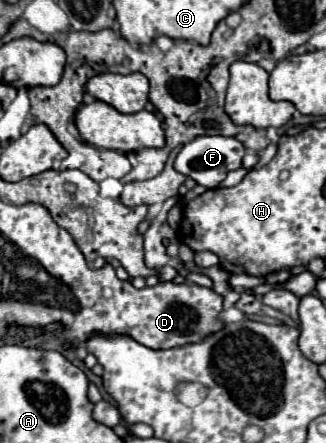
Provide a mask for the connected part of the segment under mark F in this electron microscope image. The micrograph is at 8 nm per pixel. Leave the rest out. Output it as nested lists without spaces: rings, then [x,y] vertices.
[[[202,135],[202,137],[196,137],[194,141],[190,141],[182,147],[182,151],[178,153],[178,157],[174,161],[174,169],[178,169],[178,173],[182,173],[186,177],[192,177],[198,185],[204,185],[206,189],[214,189],[226,179],[226,175],[230,171],[242,167],[244,153],[246,153],[244,145],[234,137]]]

